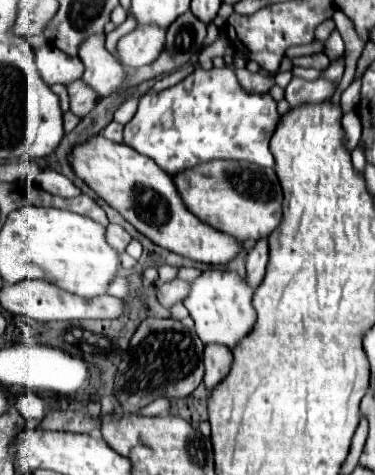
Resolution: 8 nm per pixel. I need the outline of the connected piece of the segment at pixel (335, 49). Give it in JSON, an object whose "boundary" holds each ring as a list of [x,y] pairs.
{"boundary":[[[333,30],[331,36],[325,40],[325,54],[333,60],[337,56],[341,56],[345,50],[345,44],[343,44],[343,38],[339,34],[339,30]]]}

